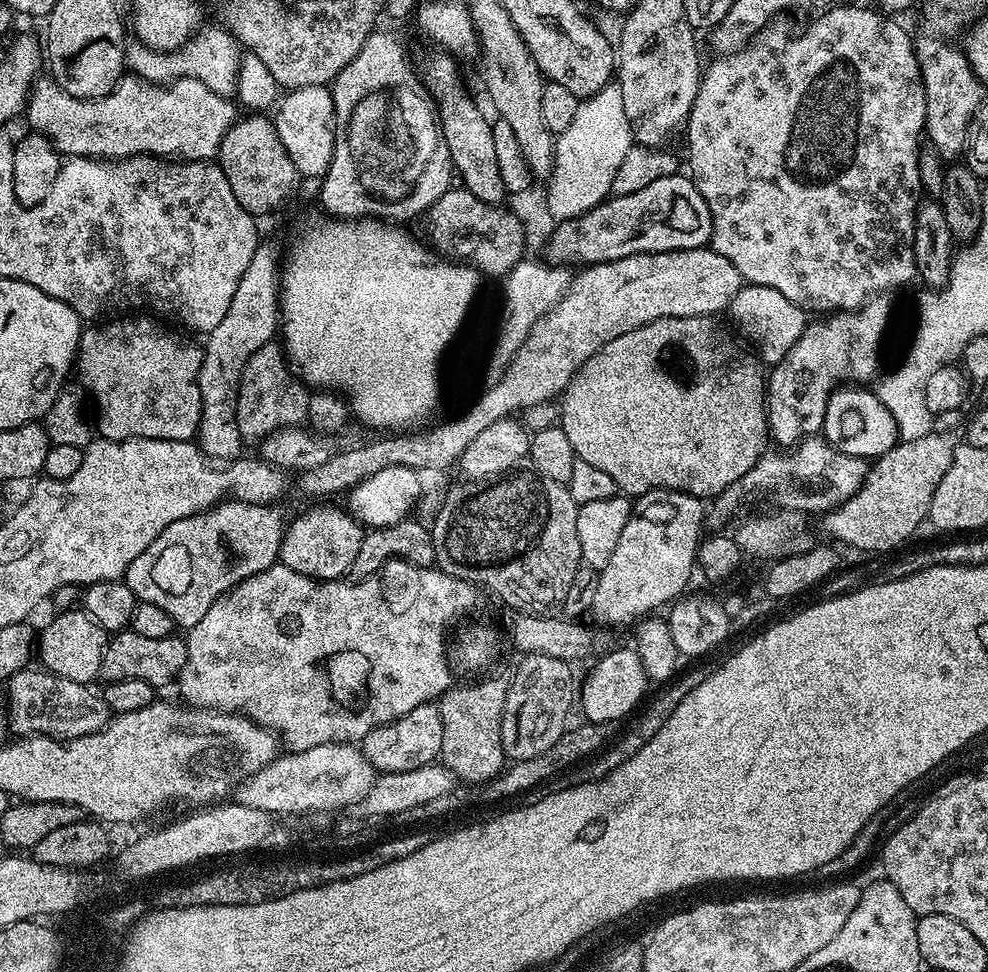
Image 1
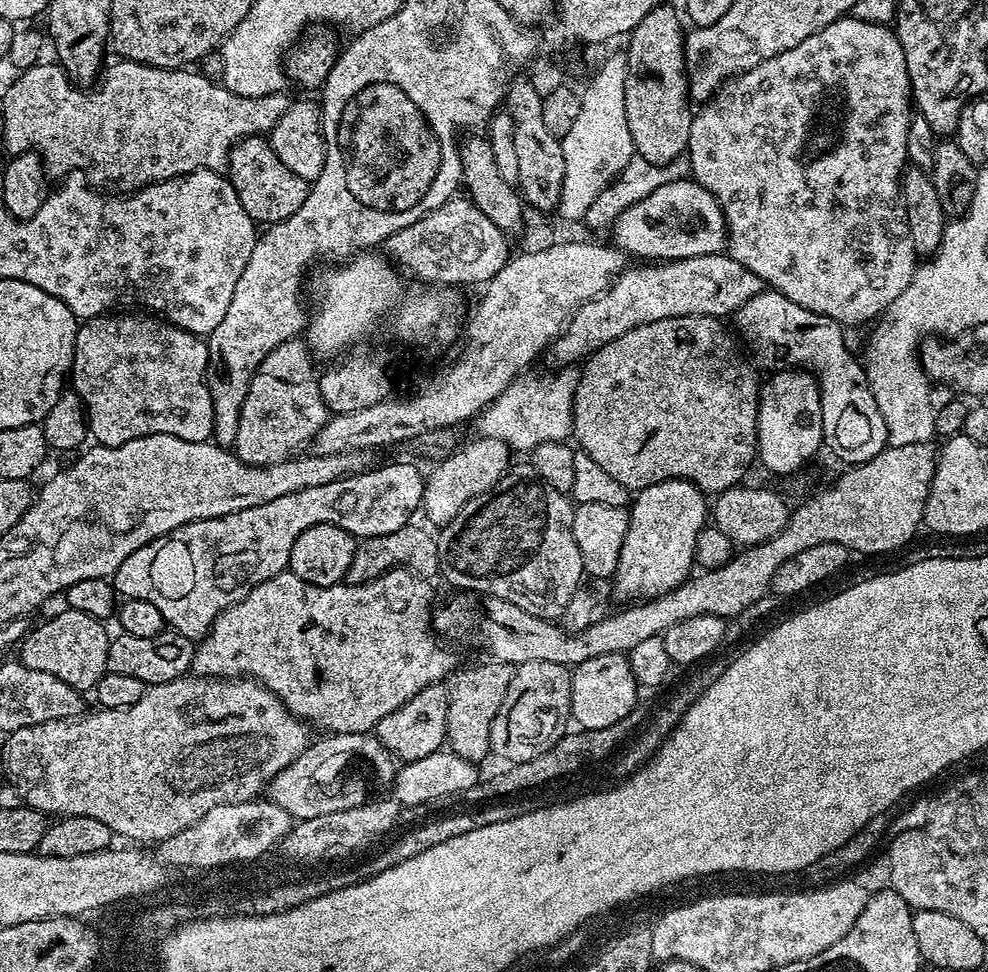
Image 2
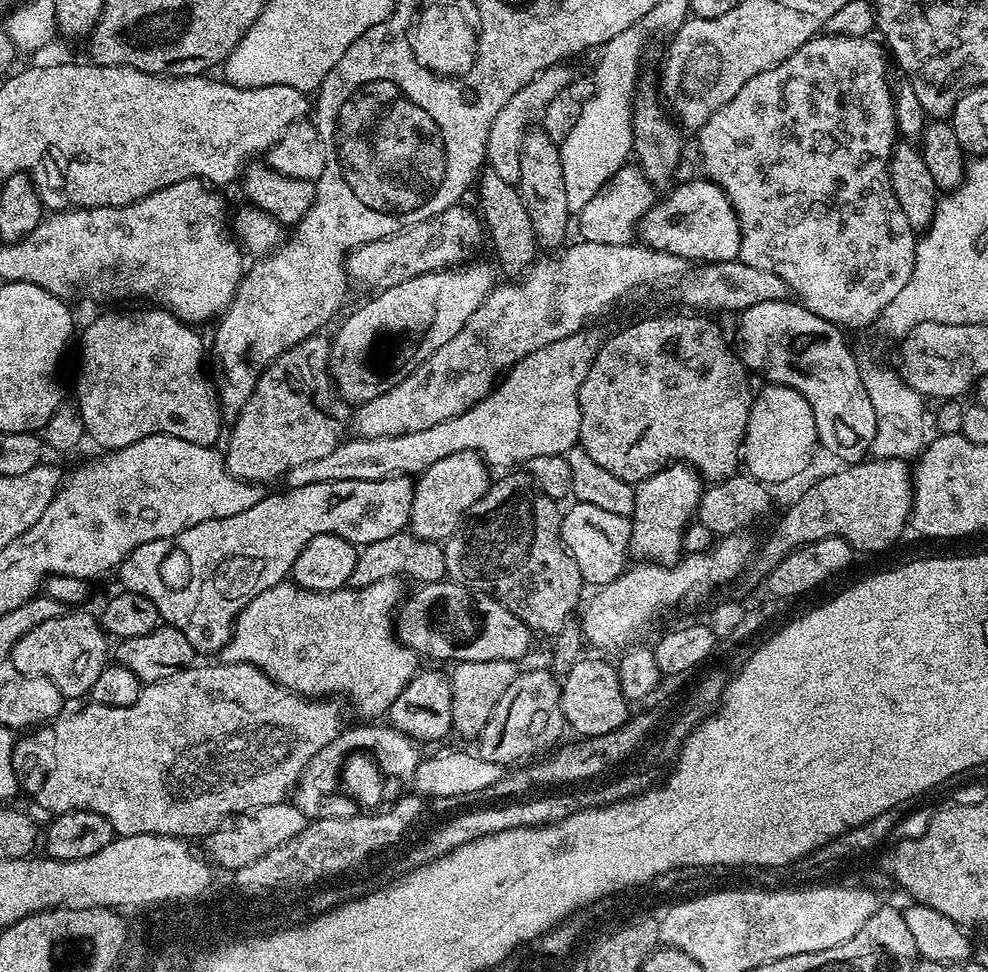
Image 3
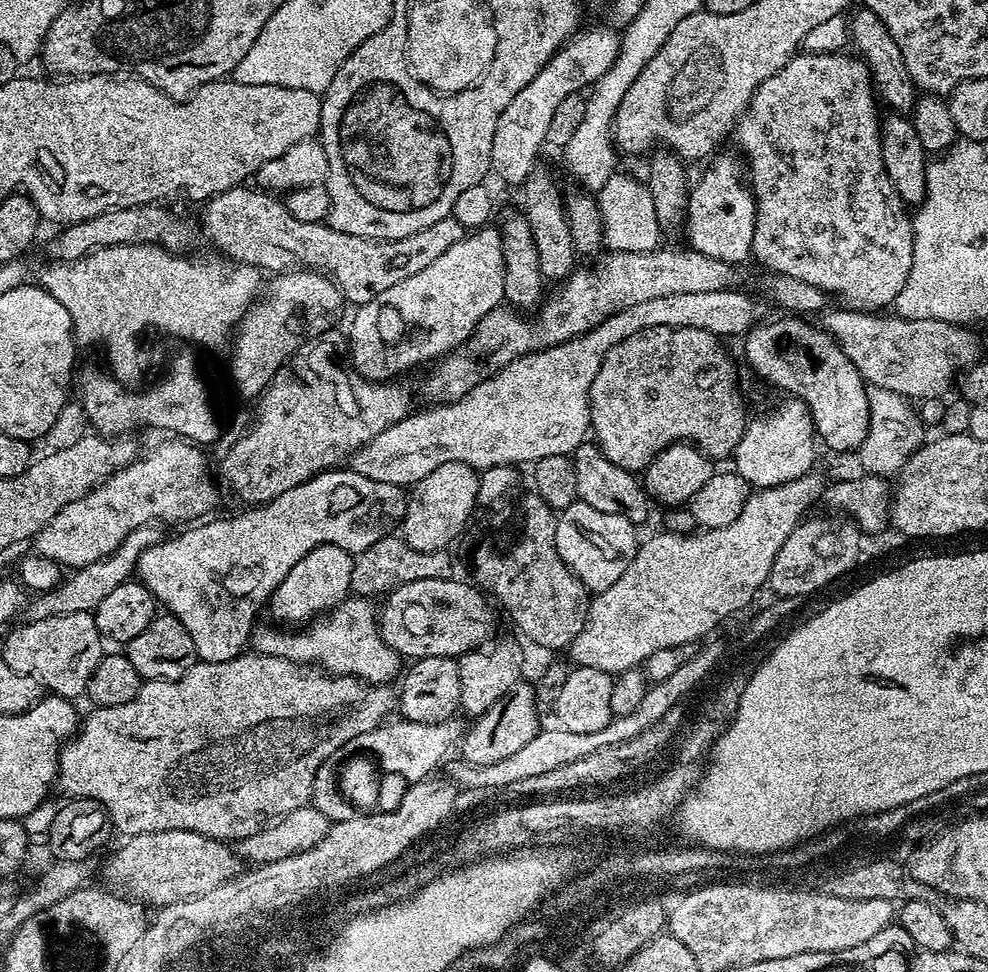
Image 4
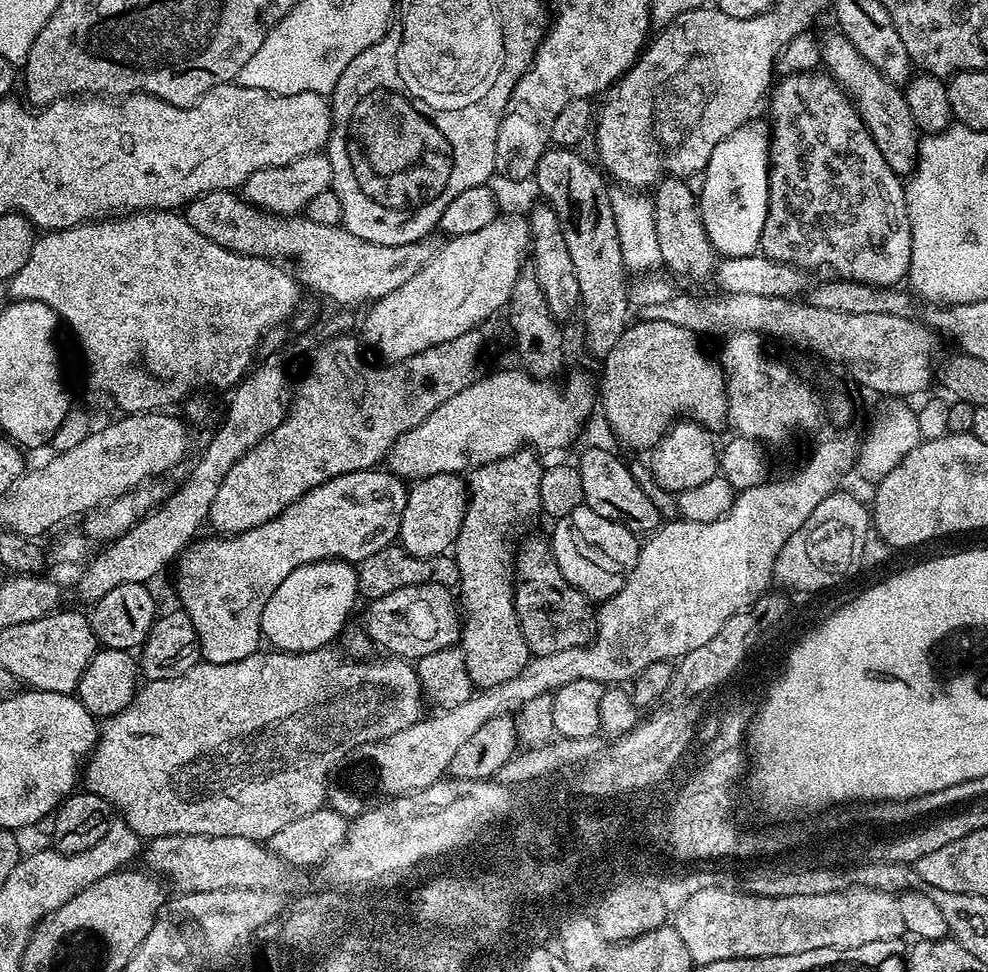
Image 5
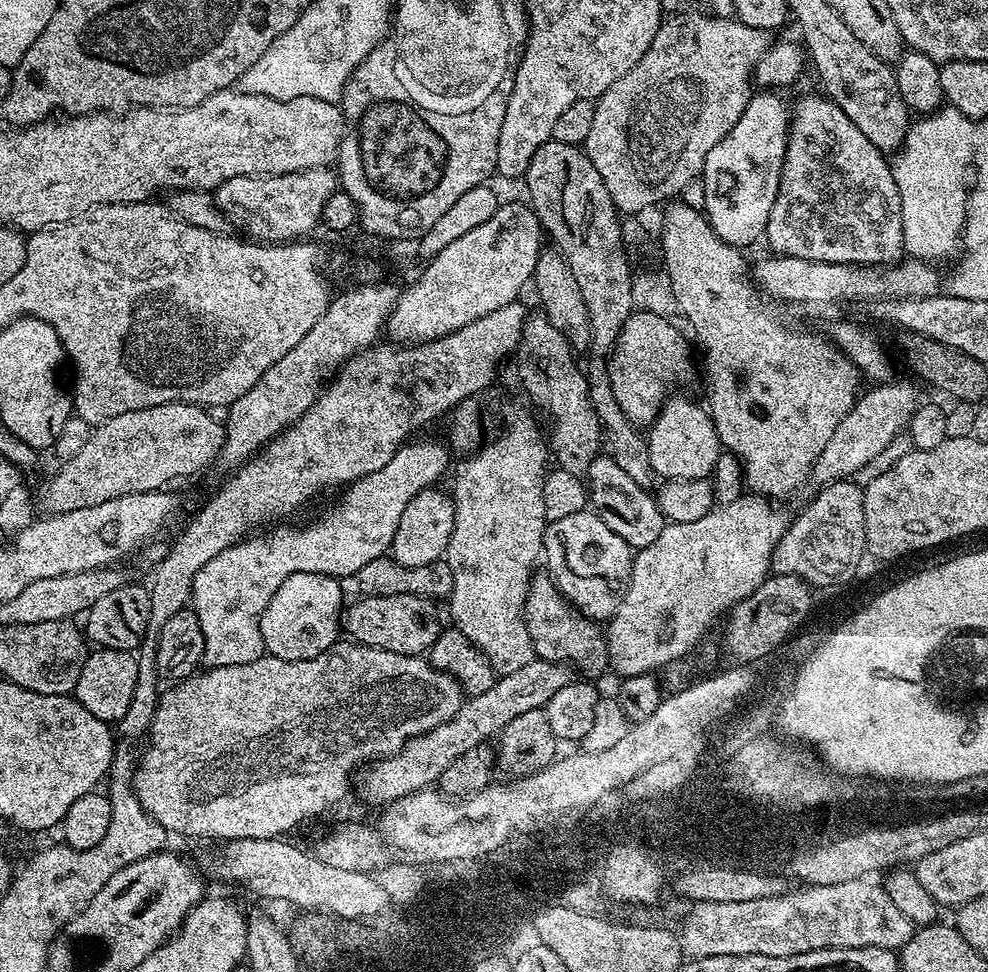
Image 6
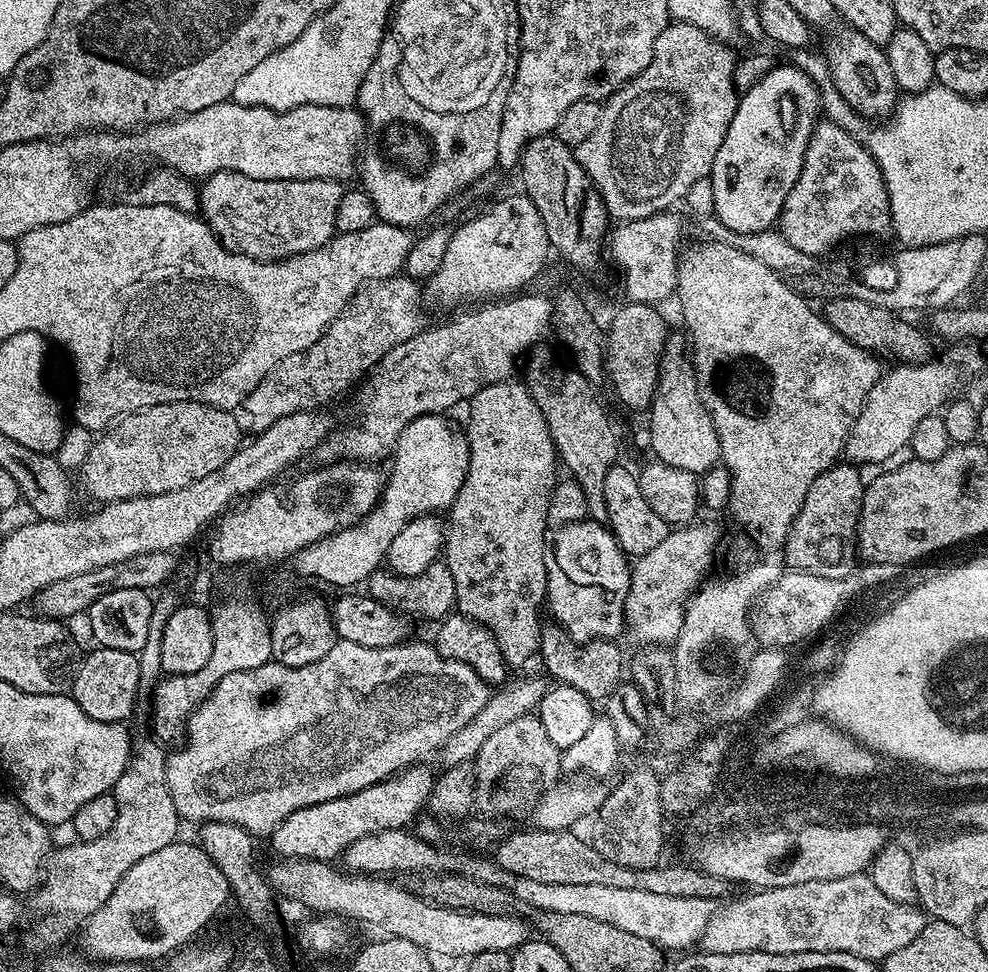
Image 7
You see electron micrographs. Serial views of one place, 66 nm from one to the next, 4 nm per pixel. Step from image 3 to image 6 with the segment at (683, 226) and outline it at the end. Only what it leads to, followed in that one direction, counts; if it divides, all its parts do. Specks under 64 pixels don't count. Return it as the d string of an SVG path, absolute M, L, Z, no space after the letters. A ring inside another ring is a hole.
M764 90L753 95L751 102L748 103L742 114L742 118L738 118L738 122L734 122L734 130L730 130L730 134L726 134L726 138L722 138L722 142L718 142L718 146L714 146L714 150L710 150L710 154L706 154L706 162L702 173L705 180L705 206L702 211L708 217L708 225L714 230L714 234L718 234L718 238L722 238L722 242L732 244L735 248L741 250L747 249L747 244L752 244L756 239L761 239L764 236L766 222L770 218L770 210L774 210L774 202L778 198L780 174L784 165L784 155L788 149L788 125L790 123L790 104L787 104L780 96L783 95L772 90Z

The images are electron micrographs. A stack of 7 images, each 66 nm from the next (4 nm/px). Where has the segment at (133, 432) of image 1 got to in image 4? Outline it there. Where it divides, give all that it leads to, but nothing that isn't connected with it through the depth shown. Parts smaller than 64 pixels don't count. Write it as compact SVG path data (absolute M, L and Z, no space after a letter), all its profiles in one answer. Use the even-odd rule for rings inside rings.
M180 352L168 364L164 377L145 392L129 390L107 371L88 368L80 380L78 403L84 407L89 425L105 438L124 438L136 434L139 428L161 428L172 432L173 437L183 438L197 446L215 445L222 435L222 427L216 421L208 388L200 377L200 368L188 352Z

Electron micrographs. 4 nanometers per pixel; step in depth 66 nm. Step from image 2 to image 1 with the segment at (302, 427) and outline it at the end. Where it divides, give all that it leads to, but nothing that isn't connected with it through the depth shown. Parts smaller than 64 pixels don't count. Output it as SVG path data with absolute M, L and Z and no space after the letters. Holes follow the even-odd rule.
M273 342L254 350L238 386L238 430L248 442L259 442L279 428L294 428L308 419L309 389L299 379L281 345Z

